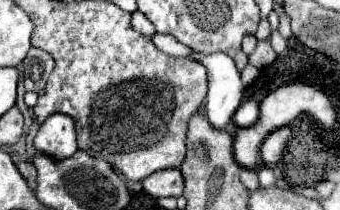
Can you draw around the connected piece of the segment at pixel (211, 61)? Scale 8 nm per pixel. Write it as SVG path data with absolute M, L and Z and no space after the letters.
M221 52L207 56L197 54L195 60L199 60L209 74L209 92L205 98L207 118L215 128L227 128L243 100L245 88L241 84L241 74L235 62Z

